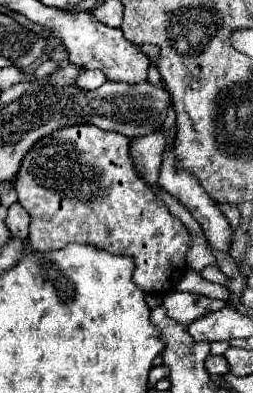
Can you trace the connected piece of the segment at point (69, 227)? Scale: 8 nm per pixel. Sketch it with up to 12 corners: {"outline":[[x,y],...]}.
{"outline":[[92,124],[42,138],[16,176],[34,252],[134,258],[166,294],[192,236]]}

